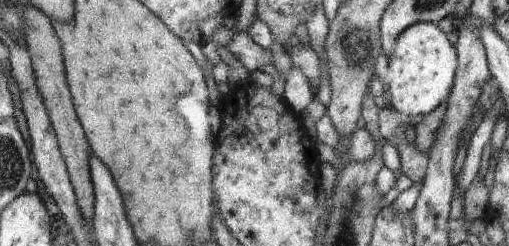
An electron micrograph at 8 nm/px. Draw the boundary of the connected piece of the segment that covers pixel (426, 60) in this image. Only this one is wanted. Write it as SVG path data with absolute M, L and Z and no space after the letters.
M433 22L416 23L399 36L391 52L385 90L391 94L391 106L407 116L433 112L451 92L453 76L457 75L457 54L449 40Z

